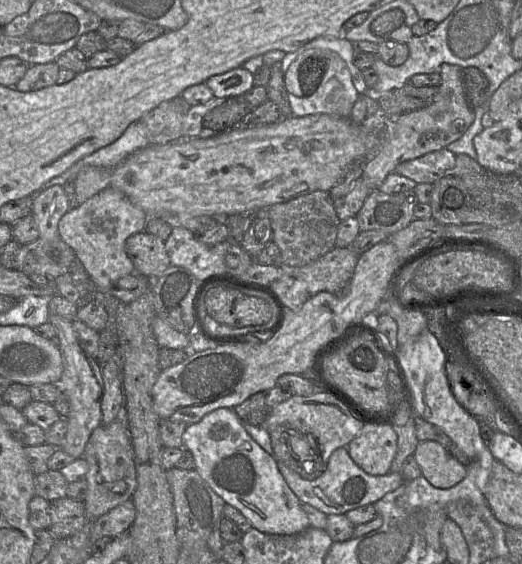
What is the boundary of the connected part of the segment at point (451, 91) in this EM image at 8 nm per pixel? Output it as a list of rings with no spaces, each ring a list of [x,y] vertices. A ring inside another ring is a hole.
[[[444,63],[440,66],[439,73],[441,81],[438,93],[430,105],[395,118],[388,118],[385,113],[386,140],[372,159],[362,161],[362,179],[371,190],[377,189],[398,164],[446,148],[460,139],[473,123],[474,109],[465,100],[461,67]]]

